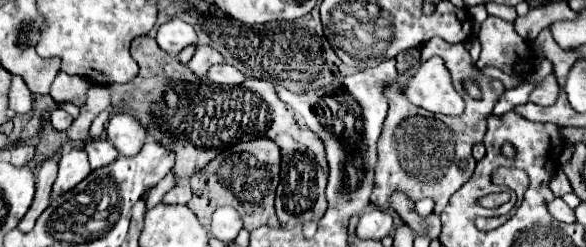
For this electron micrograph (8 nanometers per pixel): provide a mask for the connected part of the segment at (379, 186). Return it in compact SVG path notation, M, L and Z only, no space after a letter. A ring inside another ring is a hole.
M435 37L423 45L421 63L435 55L445 61L445 67L453 77L455 89L465 99L465 111L461 117L449 119L445 115L433 115L409 103L403 95L403 89L405 89L405 83L411 79L414 68L405 72L405 75L401 75L395 85L387 87L385 95L389 97L389 111L377 141L375 184L371 193L371 201L383 209L389 209L387 197L393 191L405 191L413 201L419 201L425 197L435 199L435 213L441 213L449 197L473 174L476 166L476 160L472 155L473 145L477 141L483 141L487 131L487 115L493 111L495 103L505 91L499 79L491 79L475 67L469 51L461 43L453 45ZM465 75L477 75L477 83L483 93L481 99L471 99L469 95L465 95L465 91L461 89L461 79Z

